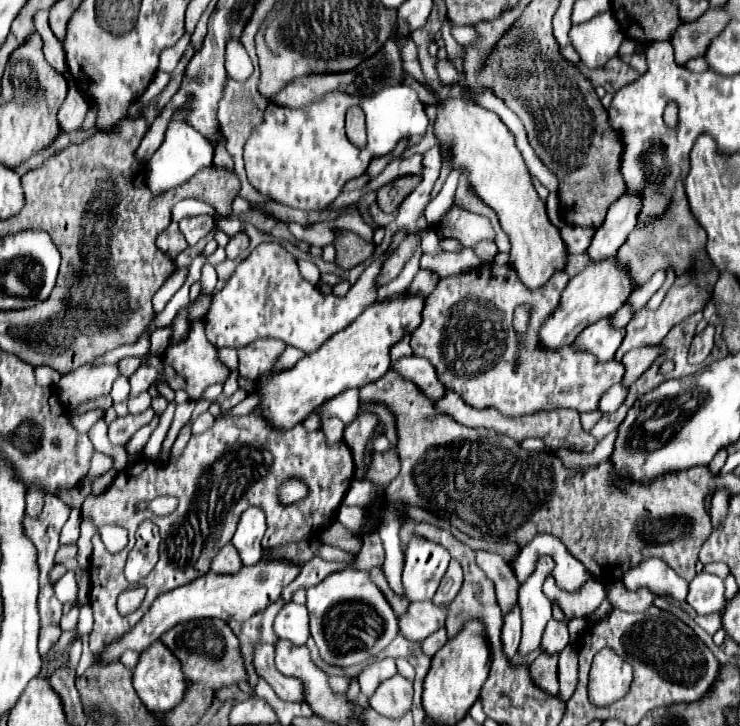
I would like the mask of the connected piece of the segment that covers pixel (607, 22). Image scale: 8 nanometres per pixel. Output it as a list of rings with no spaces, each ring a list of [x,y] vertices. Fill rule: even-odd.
[[[612,12],[598,14],[570,30],[570,44],[578,52],[580,62],[588,68],[604,66],[618,54],[622,40],[624,34],[620,34],[620,24]]]

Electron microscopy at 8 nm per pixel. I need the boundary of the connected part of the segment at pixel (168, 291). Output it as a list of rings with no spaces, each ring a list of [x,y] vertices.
[[[182,266],[182,268],[178,268],[178,272],[174,272],[168,280],[166,280],[166,284],[154,294],[154,298],[152,298],[152,304],[154,304],[154,310],[156,312],[162,312],[162,308],[168,304],[168,300],[178,292],[178,288],[186,282],[186,278],[188,278],[188,266]]]

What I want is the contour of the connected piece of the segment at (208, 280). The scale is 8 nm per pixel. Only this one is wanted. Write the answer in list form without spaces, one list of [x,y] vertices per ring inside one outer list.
[[[204,264],[202,266],[200,284],[202,284],[202,292],[200,294],[212,294],[214,292],[214,288],[216,288],[216,270],[214,270],[212,264]]]

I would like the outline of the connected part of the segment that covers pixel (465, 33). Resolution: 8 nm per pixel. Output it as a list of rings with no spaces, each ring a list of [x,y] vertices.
[[[454,26],[452,28],[452,36],[462,44],[462,46],[466,46],[466,44],[476,44],[478,40],[480,40],[480,34],[478,34],[478,30],[476,28],[470,28],[470,26]]]

